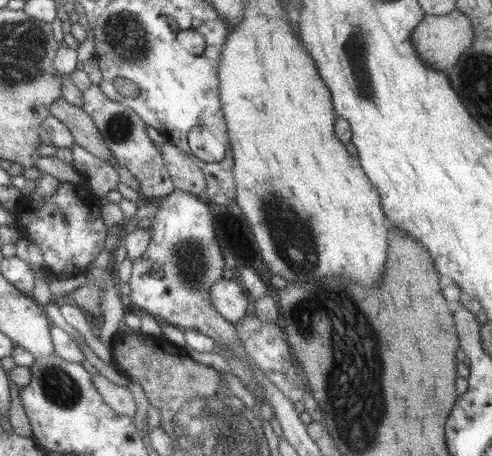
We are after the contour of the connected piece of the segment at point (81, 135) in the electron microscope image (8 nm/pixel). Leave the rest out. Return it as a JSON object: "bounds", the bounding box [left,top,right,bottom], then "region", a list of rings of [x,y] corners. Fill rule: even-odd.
{"bounds":[50,98,115,162],"region":[[[60,98],[51,105],[50,114],[69,128],[77,145],[87,148],[106,162],[115,159],[112,151],[104,144],[93,118],[83,108],[75,107]]]}

